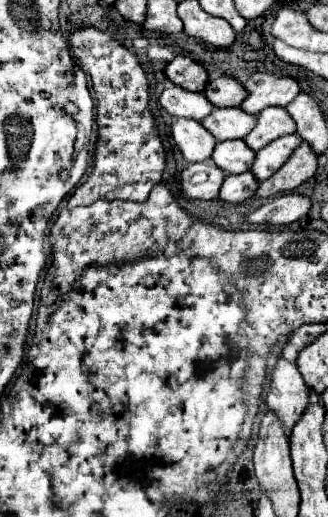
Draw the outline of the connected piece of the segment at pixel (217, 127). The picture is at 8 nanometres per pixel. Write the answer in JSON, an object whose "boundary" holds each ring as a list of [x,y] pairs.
{"boundary":[[[230,107],[230,109],[214,109],[206,119],[202,119],[204,129],[210,131],[216,141],[226,141],[226,139],[242,139],[248,135],[254,125],[256,117],[244,113],[240,107]]]}

